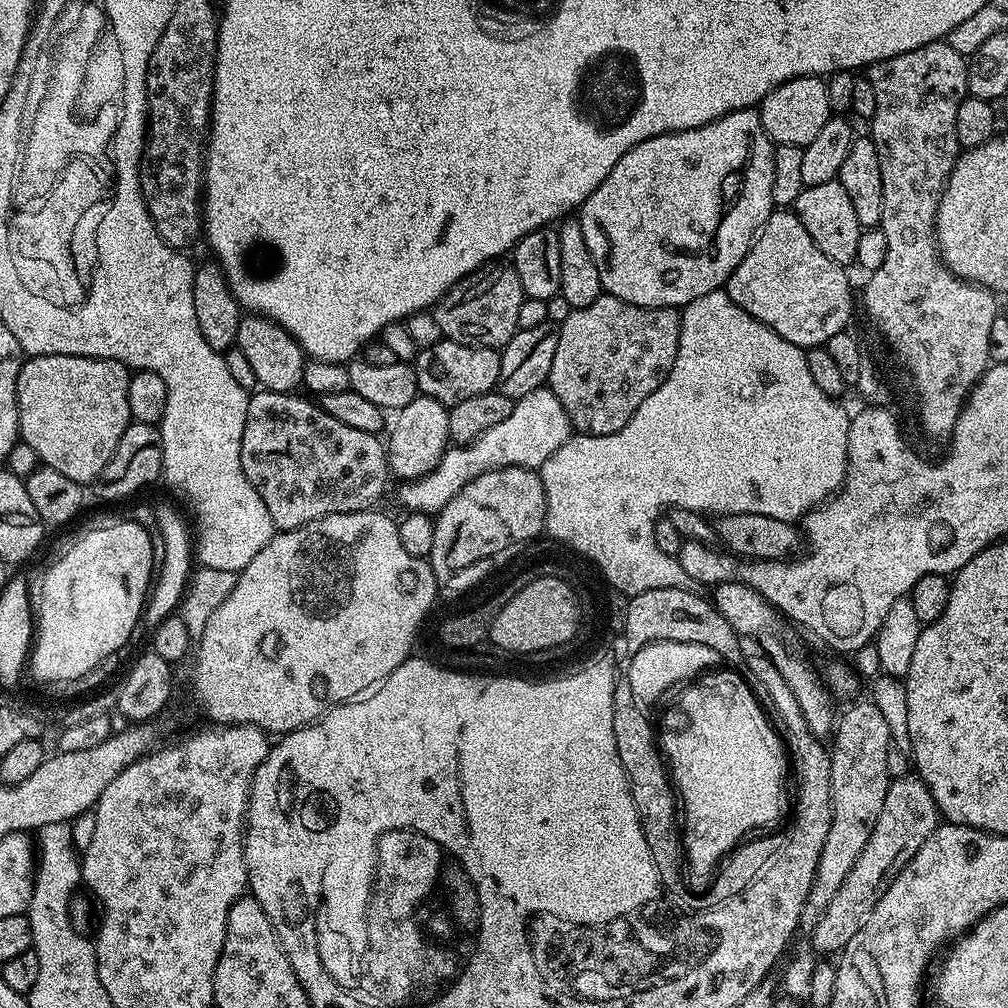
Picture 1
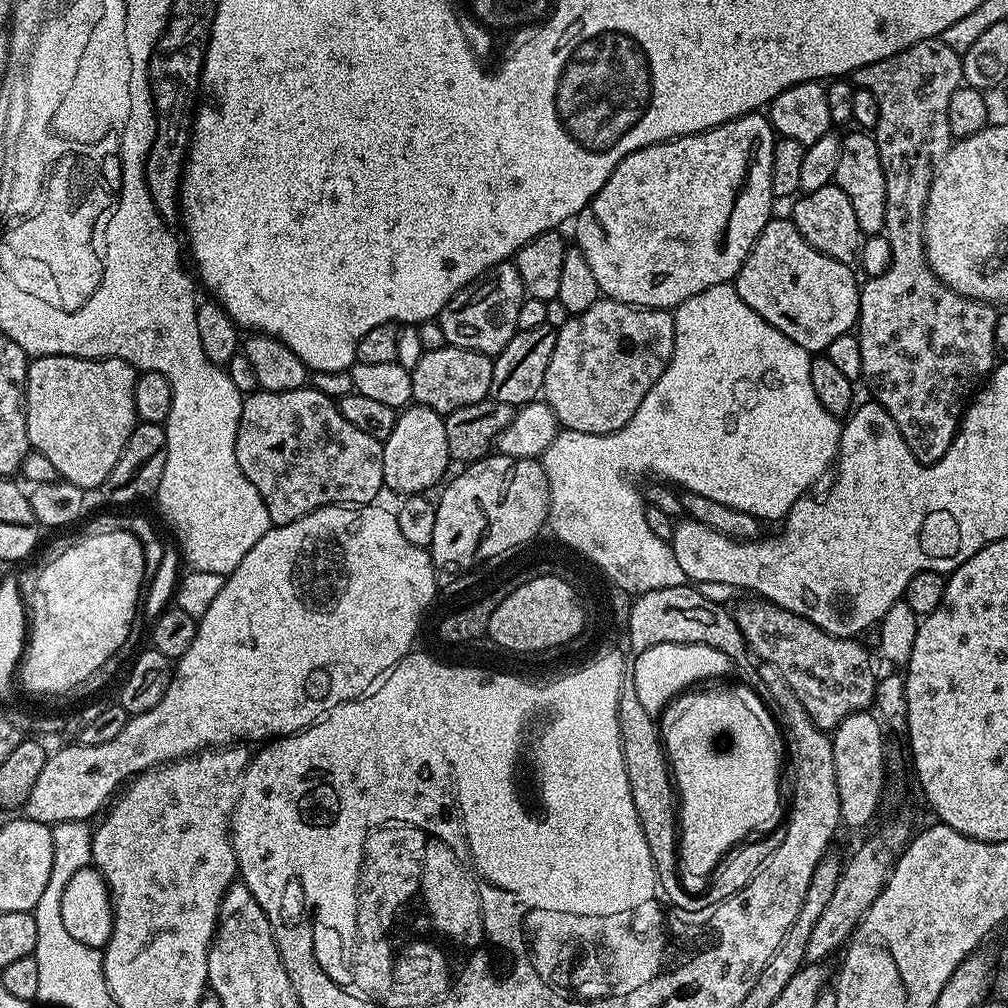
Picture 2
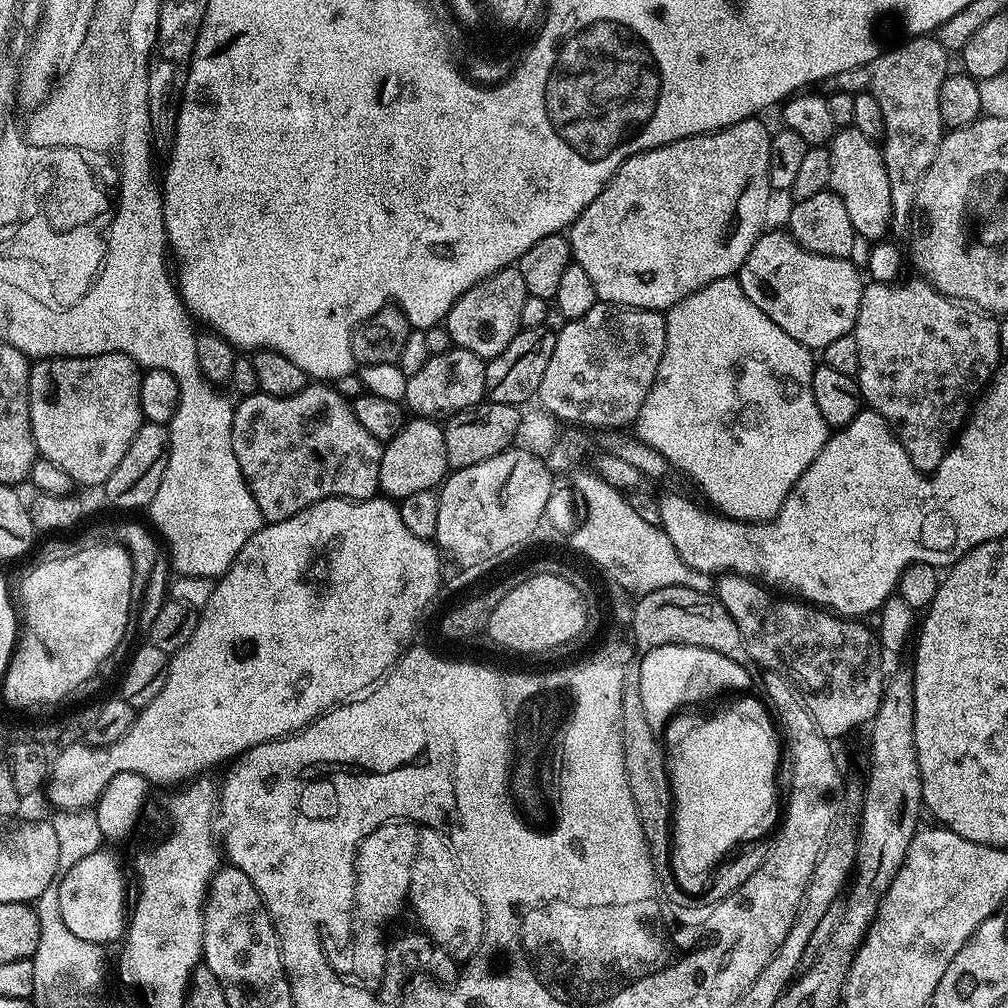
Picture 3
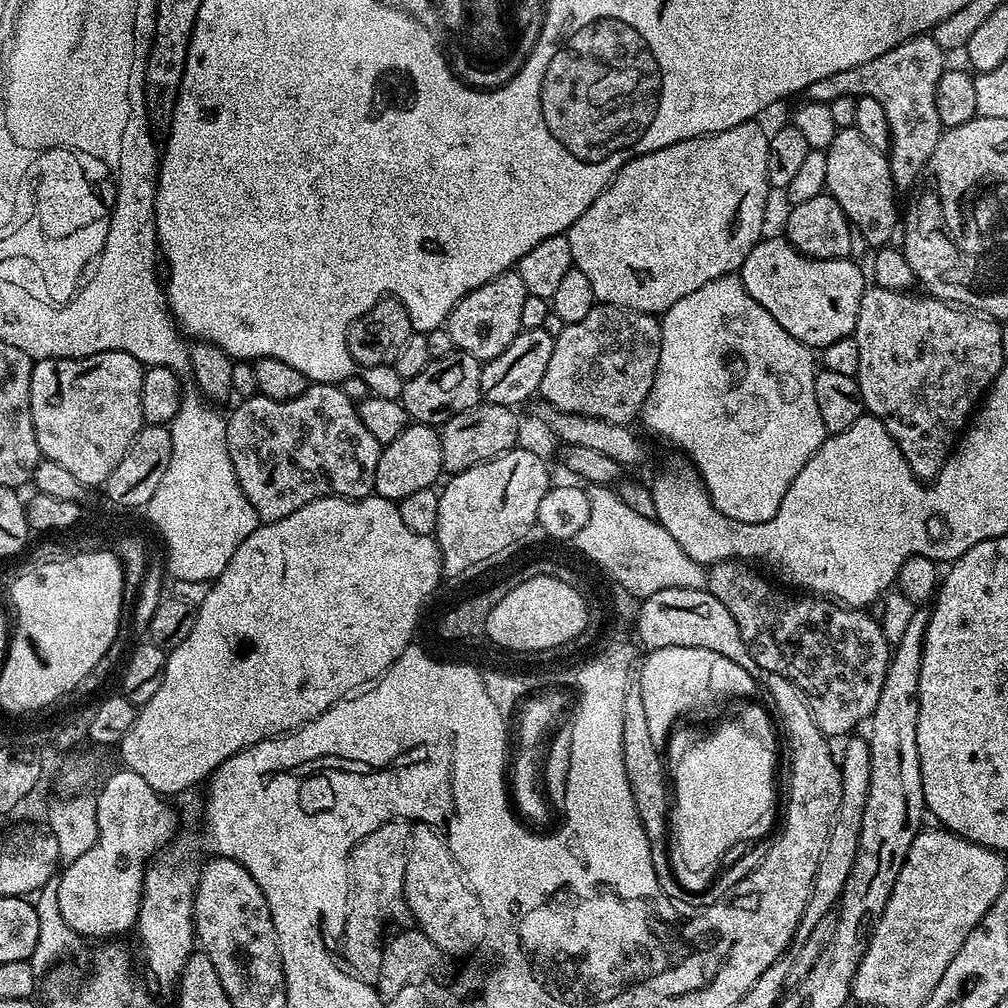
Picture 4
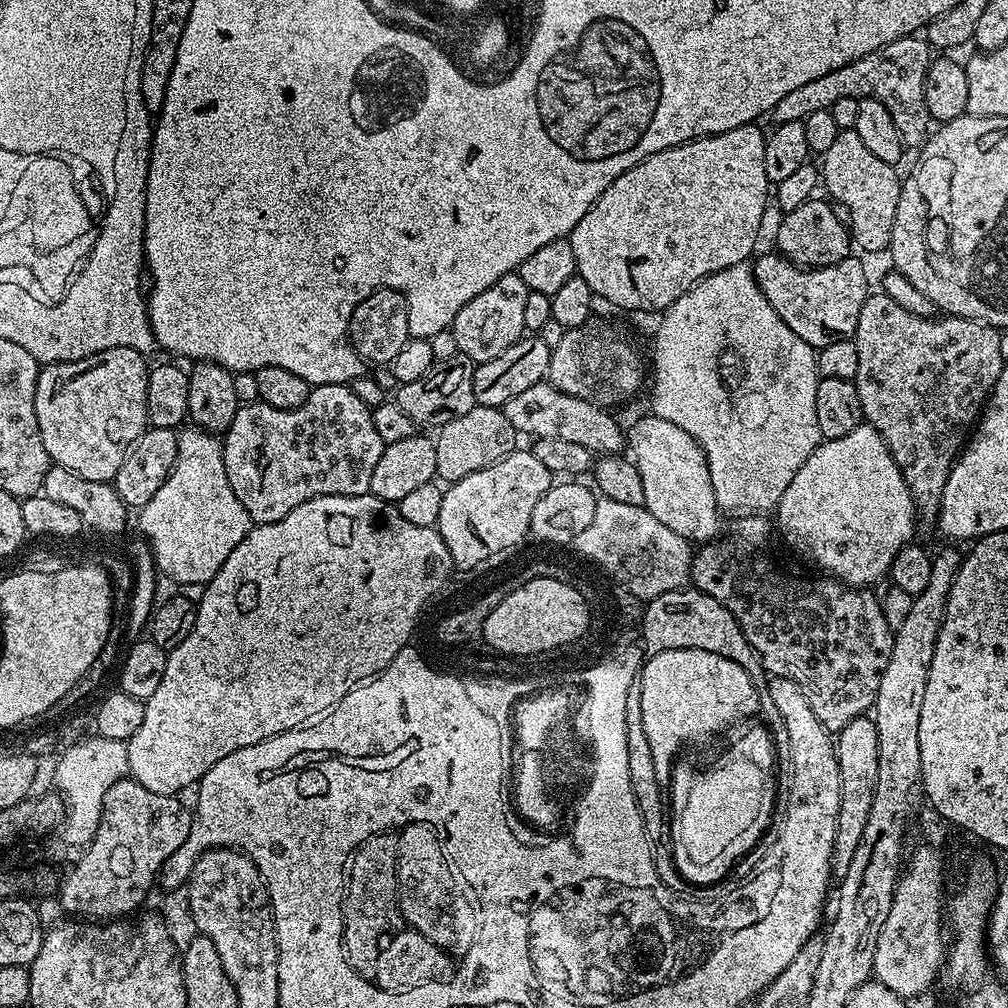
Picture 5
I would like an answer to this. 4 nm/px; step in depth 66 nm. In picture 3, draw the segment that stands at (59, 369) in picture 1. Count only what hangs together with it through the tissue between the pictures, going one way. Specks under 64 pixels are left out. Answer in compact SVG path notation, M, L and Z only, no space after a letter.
M98 354L97 356L54 356L40 358L31 365L28 374L28 401L32 437L37 453L43 459L54 462L72 479L73 485L84 488L102 486L110 474L114 474L118 462L140 425L145 423L140 413L140 377L142 369L126 354Z

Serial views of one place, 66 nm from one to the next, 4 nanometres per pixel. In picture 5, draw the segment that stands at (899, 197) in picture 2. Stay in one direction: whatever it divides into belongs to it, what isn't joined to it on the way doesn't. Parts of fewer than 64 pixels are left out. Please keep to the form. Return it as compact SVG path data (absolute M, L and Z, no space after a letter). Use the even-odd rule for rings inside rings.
M916 34L903 36L846 66L838 66L838 70L830 70L830 74L822 74L822 78L810 78L810 82L790 90L790 94L786 94L786 98L772 108L771 123L803 122L818 110L831 109L832 104L842 98L873 100L882 102L882 106L890 110L890 118L894 118L894 126L898 126L900 139L905 145L909 149L919 149L930 135L930 117L926 110L926 74L933 59L934 52L927 39ZM869 294L866 302L862 302L862 314L858 314L854 339L858 346L858 374L854 383L862 402L864 420L871 428L878 430L892 451L894 462L900 467L902 478L916 504L917 513L923 519L925 516L935 521L940 515L946 478L966 444L966 436L959 432L959 428L971 429L977 423L982 405L991 397L998 374L1002 374L1006 366L1000 332L991 324L961 316L933 318L910 314L910 310L902 310L902 306L898 306L898 302L889 296Z

